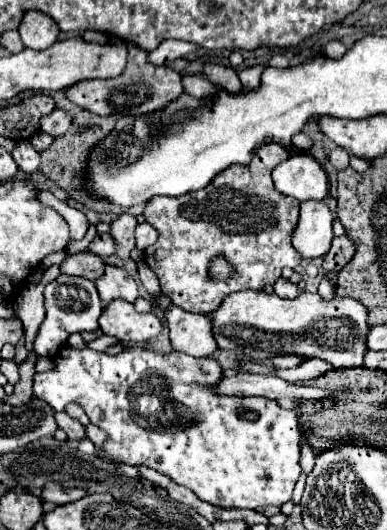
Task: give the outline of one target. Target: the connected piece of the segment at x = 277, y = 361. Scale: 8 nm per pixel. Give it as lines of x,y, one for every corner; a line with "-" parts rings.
283,355
283,357
275,357
271,362
276,368
291,369
295,368
295,365
301,361
301,357
297,355

